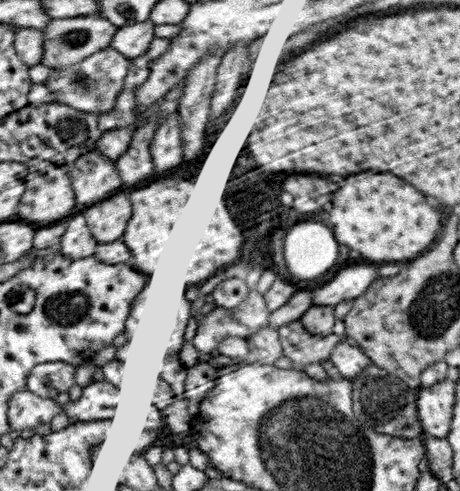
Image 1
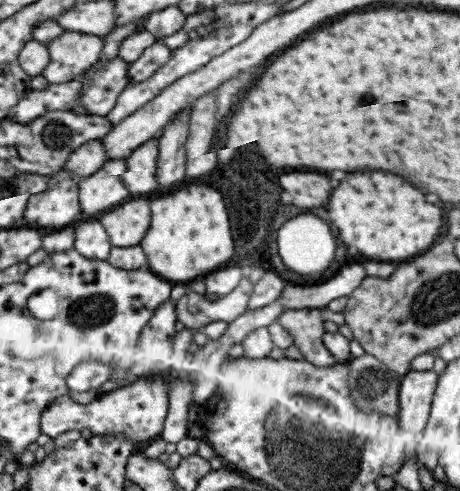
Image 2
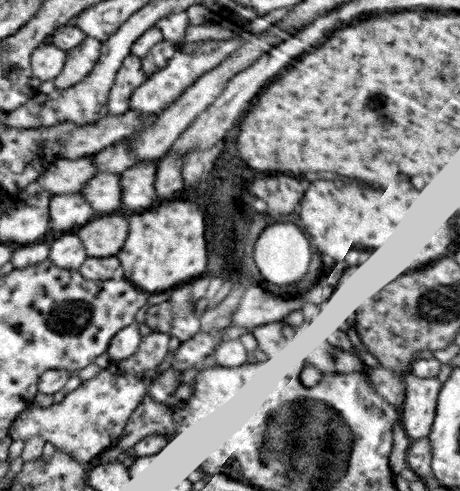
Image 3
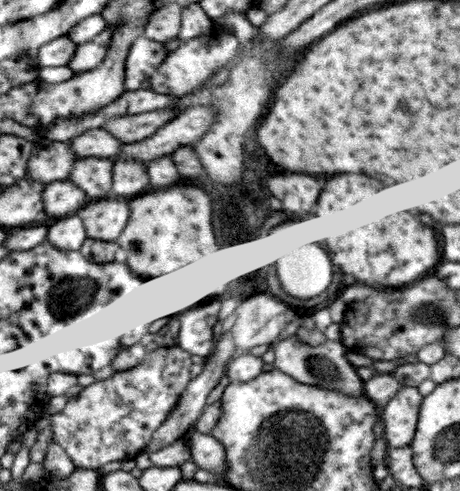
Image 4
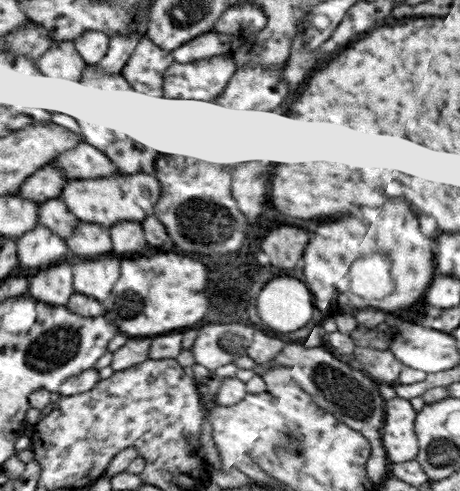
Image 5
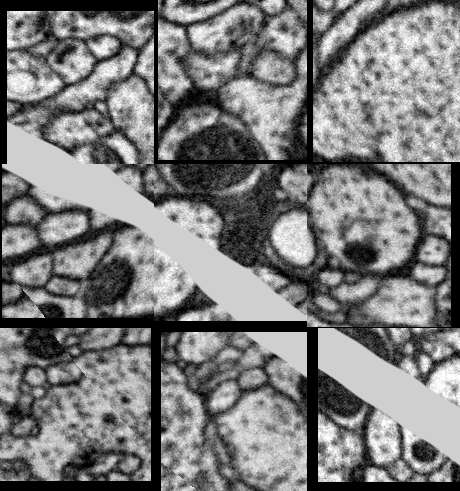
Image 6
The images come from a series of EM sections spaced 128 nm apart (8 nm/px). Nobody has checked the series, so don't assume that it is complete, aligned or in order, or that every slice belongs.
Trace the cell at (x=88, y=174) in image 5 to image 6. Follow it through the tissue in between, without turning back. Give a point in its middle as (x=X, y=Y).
(x=66, y=131)

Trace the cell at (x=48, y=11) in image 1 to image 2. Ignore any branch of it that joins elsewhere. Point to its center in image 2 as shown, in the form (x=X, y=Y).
(x=95, y=18)

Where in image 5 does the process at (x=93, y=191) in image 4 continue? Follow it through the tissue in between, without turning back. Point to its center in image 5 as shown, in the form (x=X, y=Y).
(x=55, y=213)

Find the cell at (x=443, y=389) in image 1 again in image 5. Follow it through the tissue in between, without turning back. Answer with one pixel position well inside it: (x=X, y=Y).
(x=398, y=438)

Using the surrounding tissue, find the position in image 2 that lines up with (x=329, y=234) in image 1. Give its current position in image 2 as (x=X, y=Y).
(x=329, y=226)

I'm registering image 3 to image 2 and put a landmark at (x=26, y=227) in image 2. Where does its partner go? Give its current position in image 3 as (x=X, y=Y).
(x=6, y=236)

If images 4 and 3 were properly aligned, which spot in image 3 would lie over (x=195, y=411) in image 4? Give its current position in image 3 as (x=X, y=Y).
(x=173, y=398)

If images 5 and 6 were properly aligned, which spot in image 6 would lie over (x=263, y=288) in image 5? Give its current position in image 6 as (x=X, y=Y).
(x=280, y=220)

